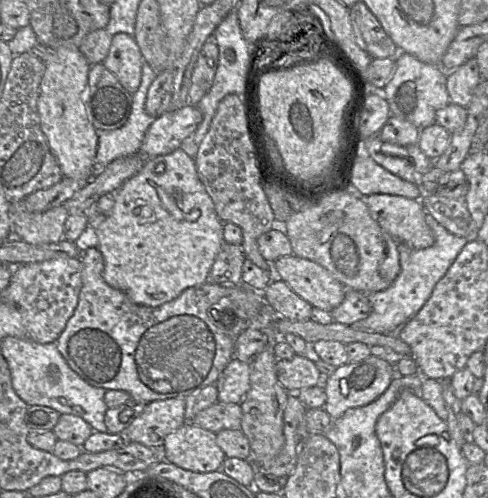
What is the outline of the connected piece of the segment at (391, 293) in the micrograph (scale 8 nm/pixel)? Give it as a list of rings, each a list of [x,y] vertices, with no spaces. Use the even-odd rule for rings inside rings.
[[[426,214],[426,223],[434,236],[434,244],[424,249],[412,249],[406,244],[398,243],[400,272],[392,284],[377,292],[367,293],[372,311],[365,319],[351,324],[353,329],[381,334],[395,334],[411,319],[430,297],[436,283],[446,274],[461,249],[469,239],[450,233],[431,215]]]

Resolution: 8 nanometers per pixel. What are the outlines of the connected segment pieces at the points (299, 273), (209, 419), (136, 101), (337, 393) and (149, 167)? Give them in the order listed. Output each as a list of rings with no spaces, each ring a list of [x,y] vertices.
[[[292,254],[275,260],[274,266],[280,279],[314,308],[331,312],[344,299],[346,287],[311,260]]]
[[[217,402],[198,412],[192,420],[194,425],[218,433],[224,429],[241,429],[240,404]]]
[[[143,58],[141,82],[132,94],[131,111],[126,123],[116,130],[97,131],[95,169],[102,169],[117,158],[139,152],[149,126],[157,118],[145,111],[146,95],[156,75]]]
[[[373,355],[358,362],[349,361],[337,367],[333,374],[328,376],[324,385],[324,391],[326,393],[324,409],[332,420],[335,420],[351,408],[365,406],[386,391],[395,375],[394,366]]]
[[[179,147],[169,154],[159,155],[146,160],[142,169],[127,179],[116,191],[114,199],[115,204],[112,211],[108,215],[104,215],[102,221],[95,228],[98,237],[97,248],[104,259],[103,278],[109,286],[124,292],[136,304],[157,307],[177,298],[185,289],[209,280],[210,270],[225,243],[223,238],[223,222],[219,219],[213,201],[199,177],[195,160],[185,151]]]

